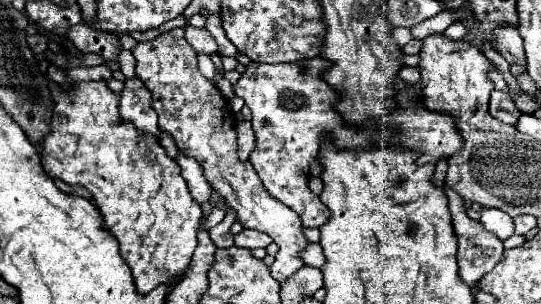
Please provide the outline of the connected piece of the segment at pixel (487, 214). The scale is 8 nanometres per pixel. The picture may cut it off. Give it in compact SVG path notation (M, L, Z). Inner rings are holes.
M486 208L482 210L482 218L480 218L482 226L490 232L494 232L500 240L506 240L508 236L514 234L514 222L512 218L502 212L502 210L496 210L496 208Z

